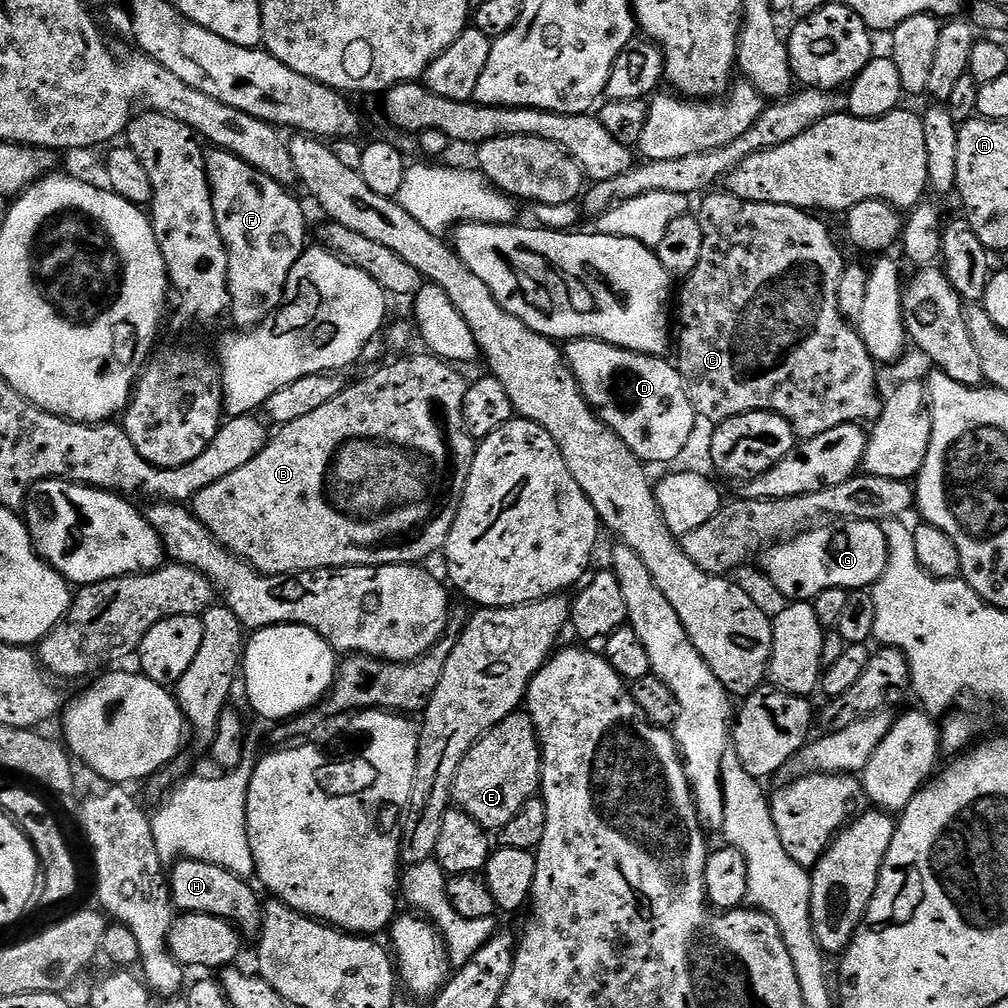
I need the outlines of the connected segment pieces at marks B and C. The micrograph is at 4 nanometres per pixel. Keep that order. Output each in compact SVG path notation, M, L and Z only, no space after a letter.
M431 354L423 355L404 356L401 360L370 373L357 384L349 383L337 396L330 398L326 406L318 406L314 414L306 414L306 418L298 418L298 422L283 425L277 431L280 433L277 436L275 433L264 449L250 458L250 462L246 462L246 466L234 470L234 474L226 474L226 478L214 482L214 486L206 486L206 490L202 490L191 500L190 508L196 519L211 530L222 547L230 549L234 555L248 561L252 567L268 576L284 576L287 572L309 572L319 568L419 565L427 556L432 556L435 552L437 555L454 526L454 518L460 509L460 499L470 478L478 444L464 429L464 396L468 392L466 380L456 373L459 371L449 361Z
M712 190L703 197L698 211L700 222L700 253L698 264L690 274L683 277L680 288L680 309L674 312L674 328L680 333L674 336L674 363L680 369L686 394L694 406L701 421L719 422L741 416L743 412L776 412L796 433L800 440L809 440L834 426L855 424L857 422L875 422L880 417L882 396L876 393L876 371L878 365L866 350L859 331L844 319L838 306L836 291L840 275L846 267L846 260L840 257L828 228L819 215L794 206L774 206L766 202L746 202L742 198L730 195L727 190Z

